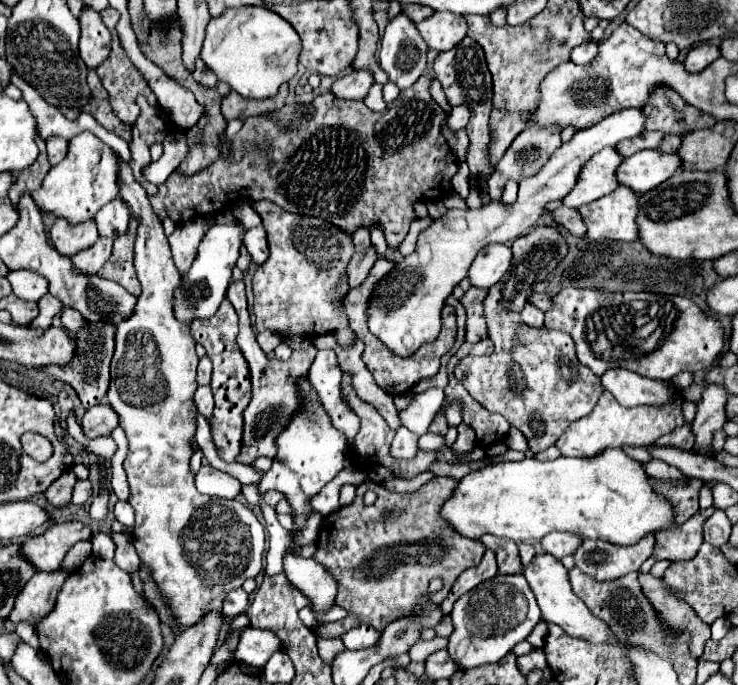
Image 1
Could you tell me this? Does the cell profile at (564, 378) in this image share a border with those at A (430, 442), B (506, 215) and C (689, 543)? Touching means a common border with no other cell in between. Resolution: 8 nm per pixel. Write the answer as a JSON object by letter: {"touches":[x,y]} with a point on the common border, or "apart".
{"A":"apart","B":{"touches":[523,235]},"C":"apart"}

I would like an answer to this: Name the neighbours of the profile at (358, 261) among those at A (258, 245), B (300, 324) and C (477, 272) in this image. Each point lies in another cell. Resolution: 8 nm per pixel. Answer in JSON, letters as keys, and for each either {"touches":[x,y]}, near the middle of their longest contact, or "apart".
{"A":"apart","B":{"touches":[346,273]},"C":"apart"}

